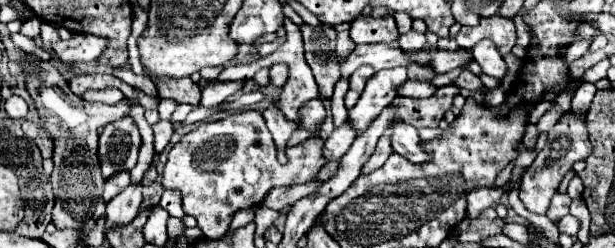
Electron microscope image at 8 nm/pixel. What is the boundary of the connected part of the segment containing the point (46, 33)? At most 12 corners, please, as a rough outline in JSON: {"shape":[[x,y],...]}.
{"shape":[[42,21],[42,49],[50,51],[50,43],[60,39],[58,27]]}

